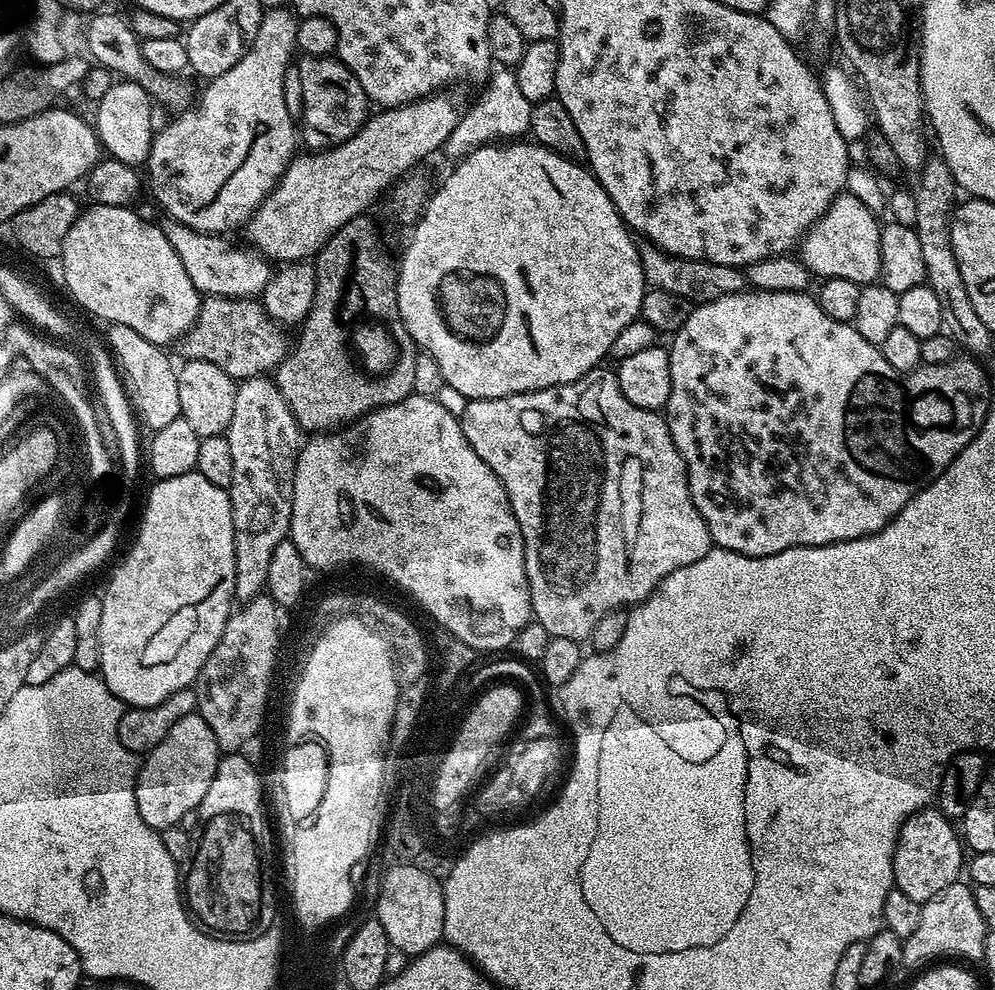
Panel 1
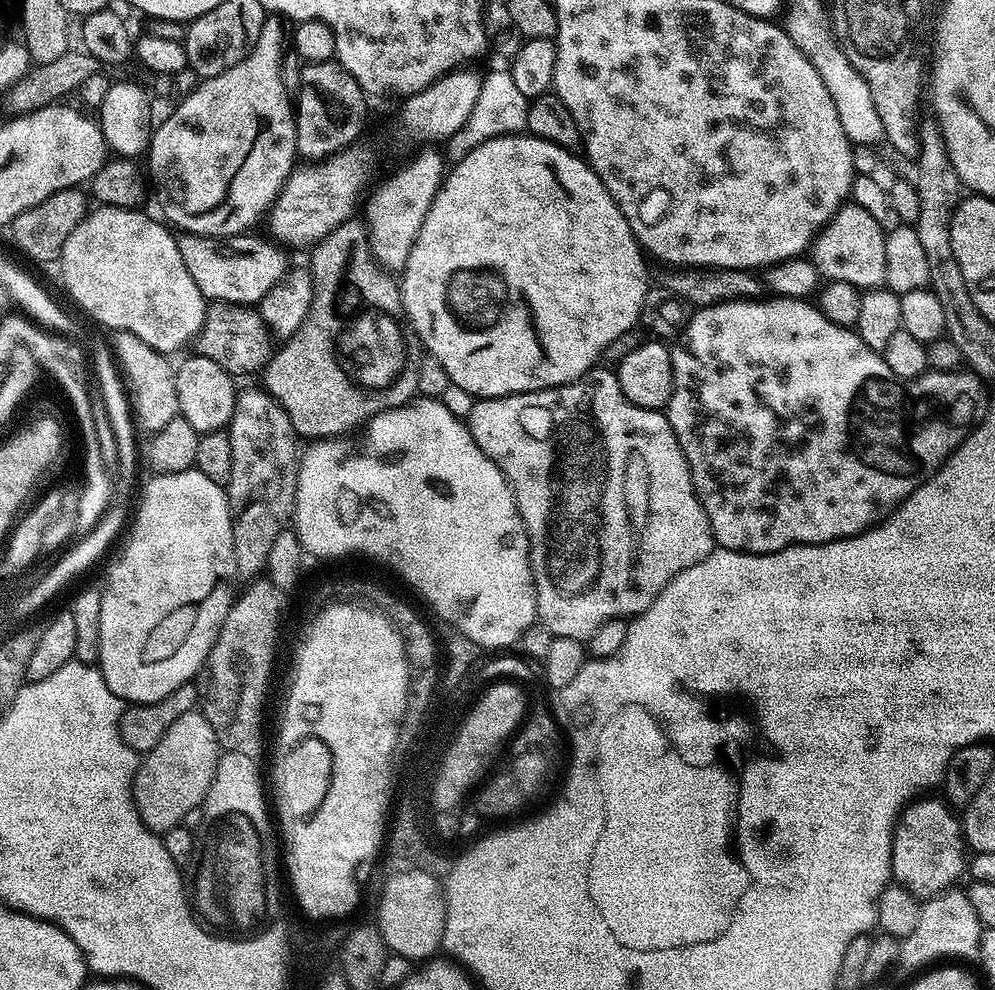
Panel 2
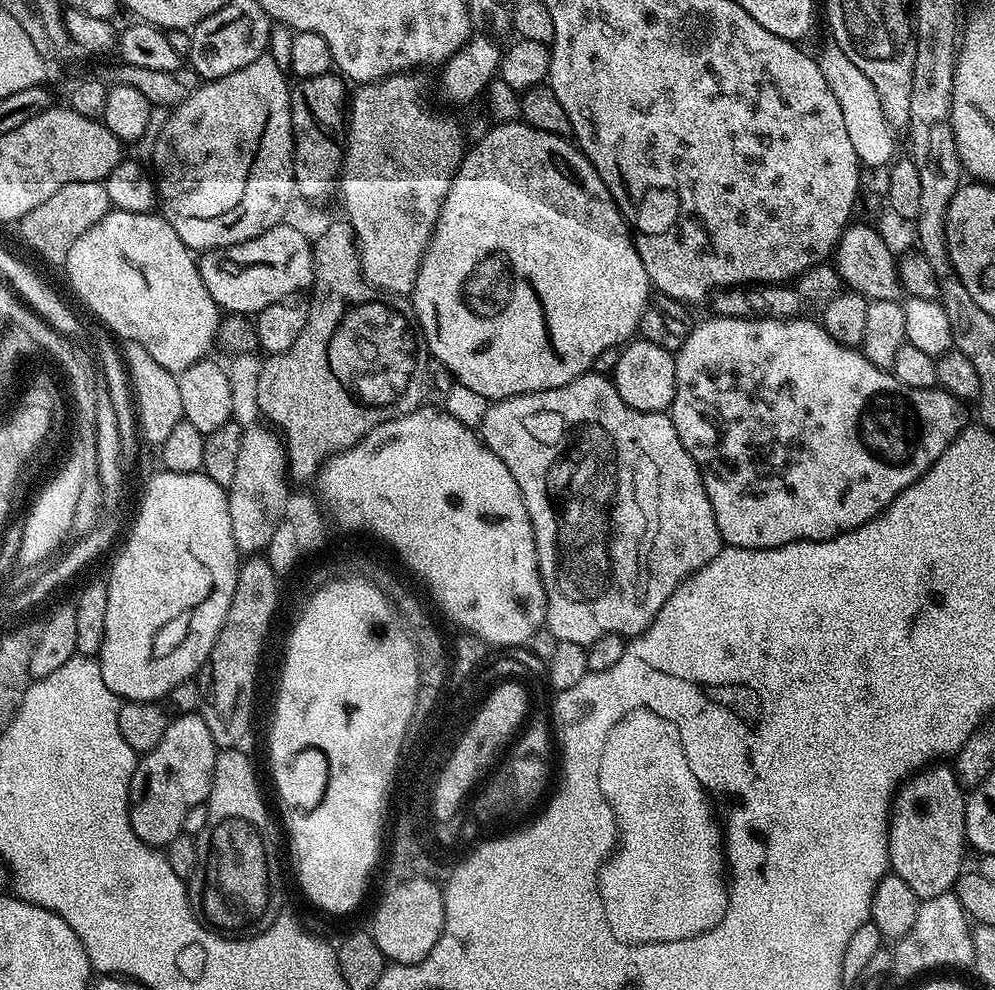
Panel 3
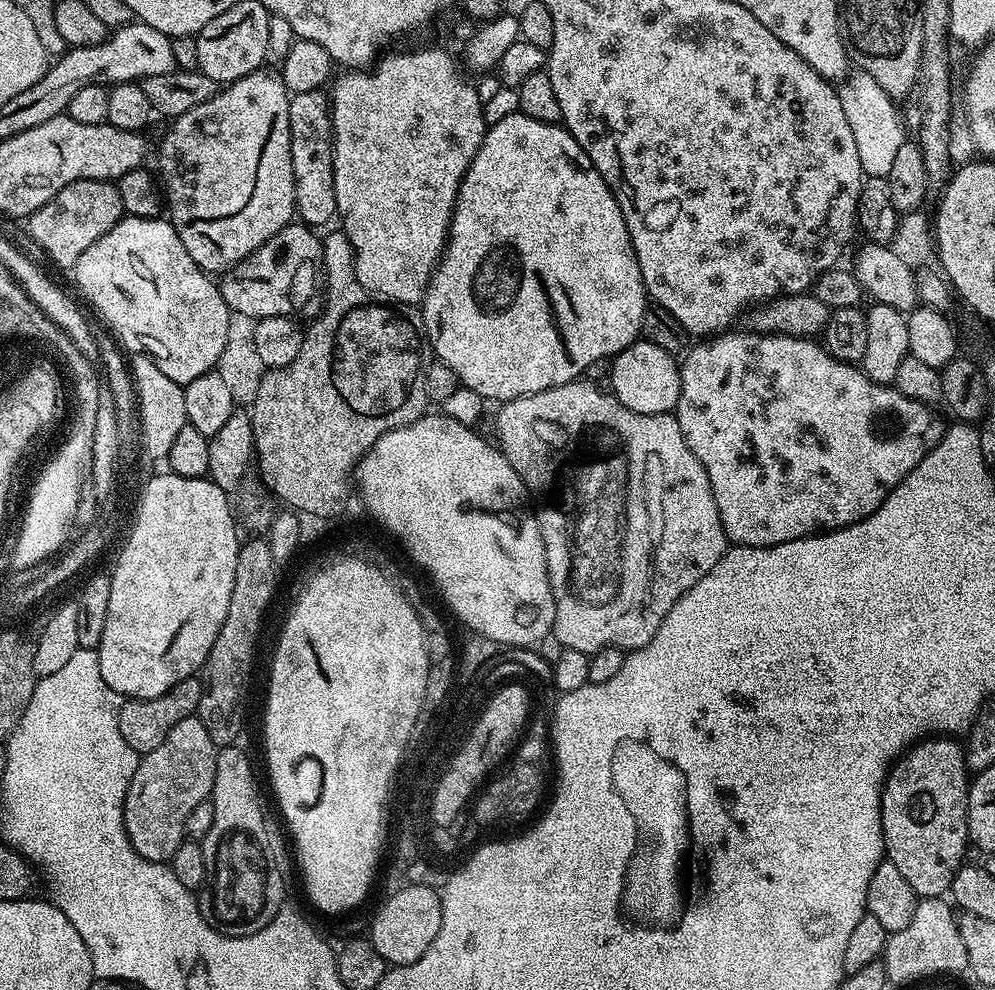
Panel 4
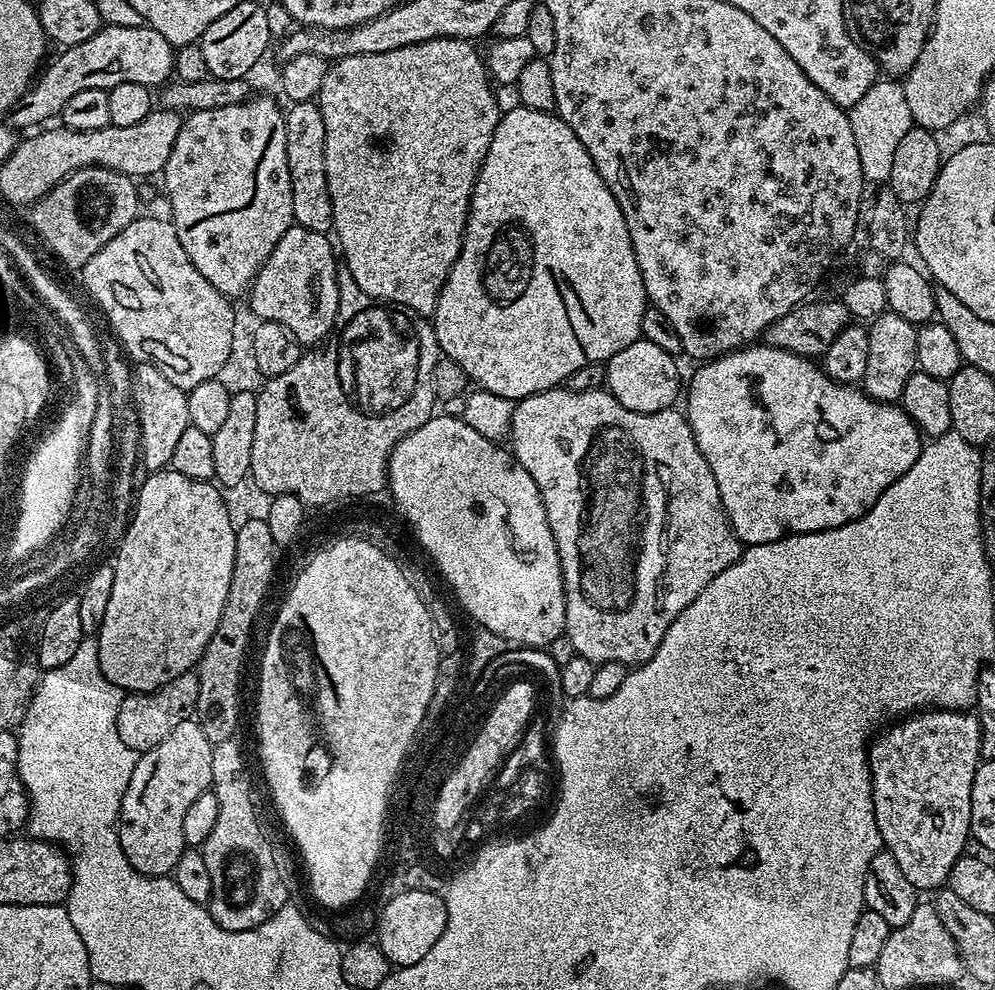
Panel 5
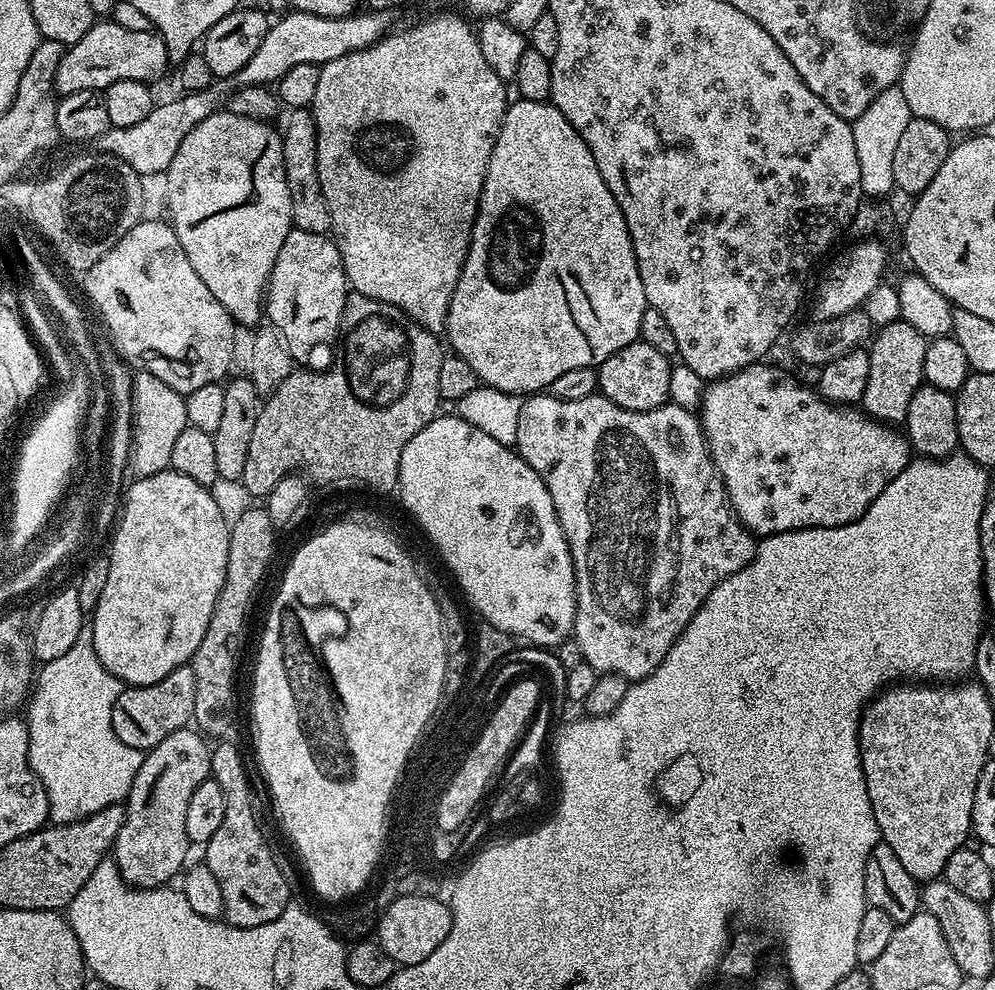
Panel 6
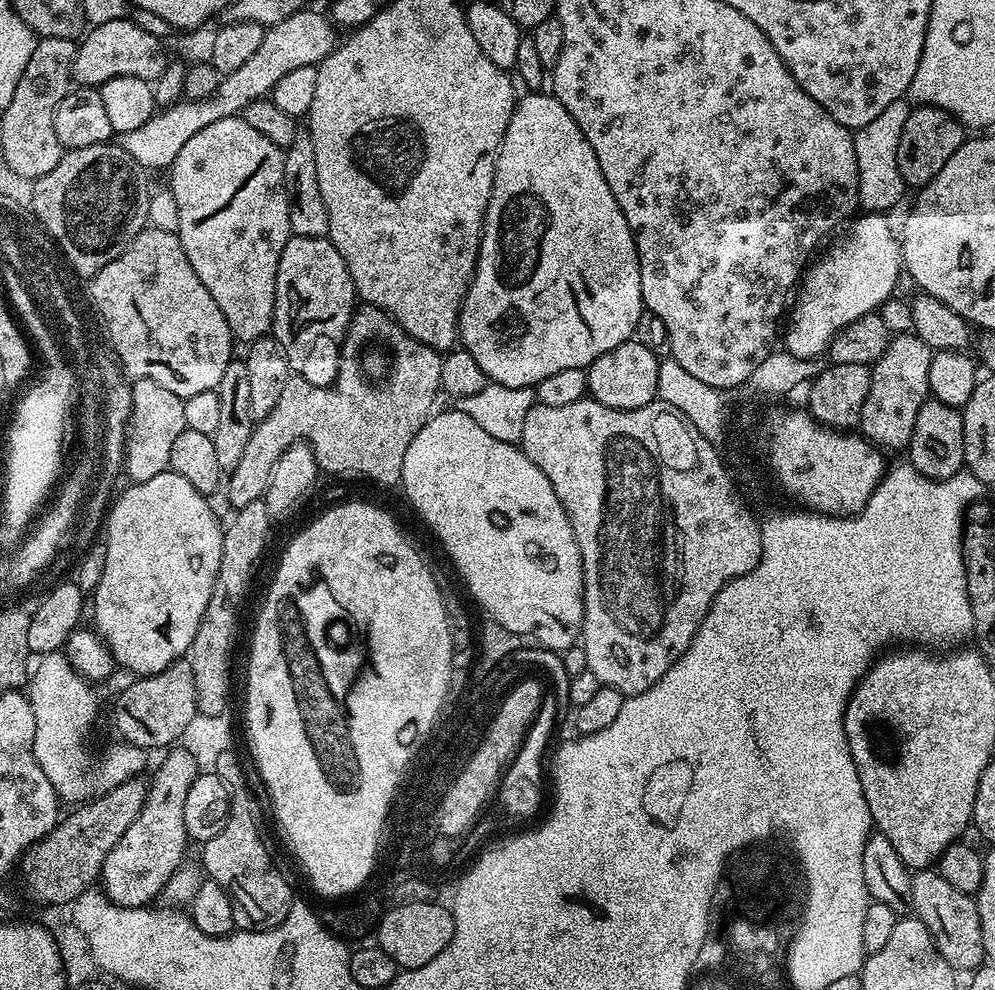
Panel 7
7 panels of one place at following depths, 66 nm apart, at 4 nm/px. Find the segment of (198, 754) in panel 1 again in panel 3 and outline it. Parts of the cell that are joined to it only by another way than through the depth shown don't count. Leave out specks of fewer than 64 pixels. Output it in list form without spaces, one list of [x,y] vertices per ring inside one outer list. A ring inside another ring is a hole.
[[[180,714],[169,723],[158,746],[154,746],[154,750],[143,753],[137,759],[128,791],[128,817],[134,834],[138,834],[138,838],[142,838],[142,842],[153,846],[166,846],[175,836],[183,833],[186,814],[194,806],[205,803],[210,794],[217,751],[216,743],[206,726],[203,715]]]

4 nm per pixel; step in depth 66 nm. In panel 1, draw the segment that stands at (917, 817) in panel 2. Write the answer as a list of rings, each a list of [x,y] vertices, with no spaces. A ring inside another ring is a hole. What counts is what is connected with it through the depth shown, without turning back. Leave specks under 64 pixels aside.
[[[936,806],[921,808],[908,817],[900,828],[892,859],[895,891],[906,894],[906,898],[914,898],[914,902],[922,905],[961,879],[966,864],[965,849],[962,847],[961,833],[952,828],[955,828],[953,821],[942,815]]]

